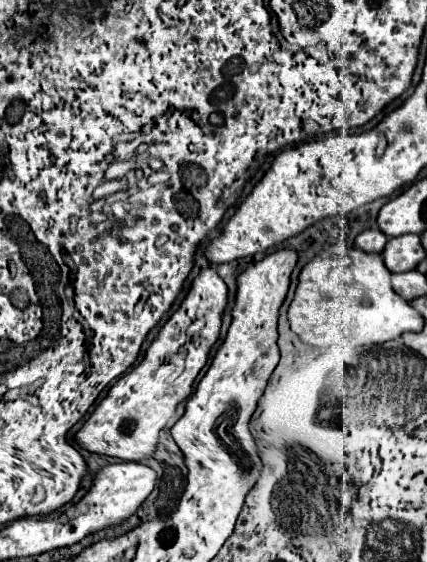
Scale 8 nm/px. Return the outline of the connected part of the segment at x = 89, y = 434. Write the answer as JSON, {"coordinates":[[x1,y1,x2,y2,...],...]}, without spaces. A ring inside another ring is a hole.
{"coordinates":[[213,267,203,269,193,279,181,307,165,321,151,341,143,361,109,389,107,397,73,433,73,443,89,453,117,457,121,461,147,459,155,451,159,431,175,423,171,417,177,403,193,393,191,385,205,367,209,351,219,337,225,305,227,285]]}

